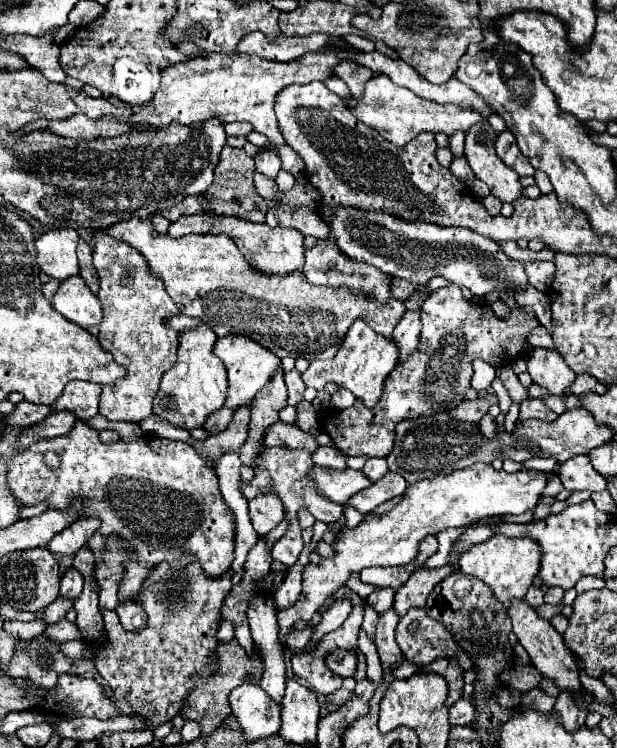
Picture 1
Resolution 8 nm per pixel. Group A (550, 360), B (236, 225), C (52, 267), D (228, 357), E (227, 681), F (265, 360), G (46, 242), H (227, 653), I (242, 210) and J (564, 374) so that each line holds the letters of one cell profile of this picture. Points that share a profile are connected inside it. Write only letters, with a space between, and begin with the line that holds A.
A J
B
C G
D F
E H
I

